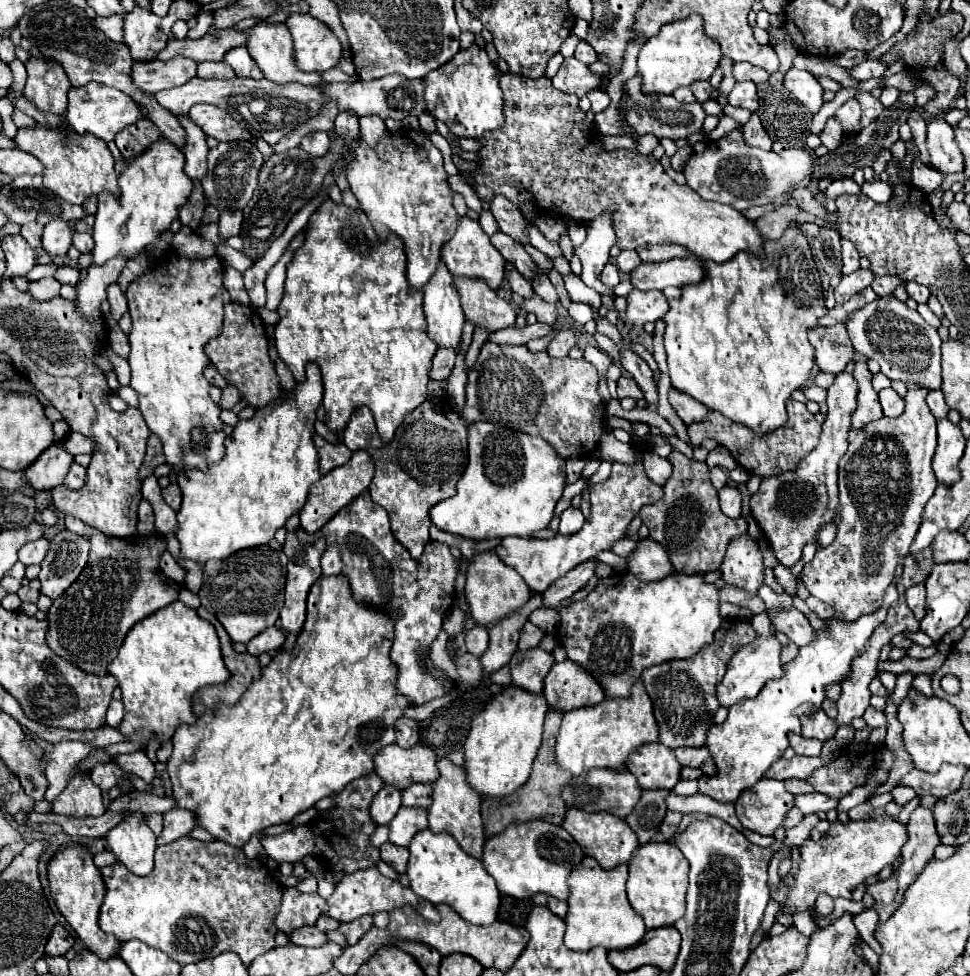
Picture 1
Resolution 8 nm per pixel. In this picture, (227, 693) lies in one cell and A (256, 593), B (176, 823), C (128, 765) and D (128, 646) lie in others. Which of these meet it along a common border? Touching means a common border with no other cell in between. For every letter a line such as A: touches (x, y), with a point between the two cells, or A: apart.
A: touches (219, 622)
B: apart
C: apart
D: touches (222, 659)

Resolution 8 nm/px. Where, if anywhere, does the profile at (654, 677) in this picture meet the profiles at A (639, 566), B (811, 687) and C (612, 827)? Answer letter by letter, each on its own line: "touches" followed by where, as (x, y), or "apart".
A: apart
B: touches (707, 733)
C: apart

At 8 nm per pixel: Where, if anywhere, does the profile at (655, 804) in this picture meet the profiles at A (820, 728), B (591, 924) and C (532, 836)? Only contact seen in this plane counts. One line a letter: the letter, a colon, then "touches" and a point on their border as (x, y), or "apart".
A: apart
B: apart
C: apart

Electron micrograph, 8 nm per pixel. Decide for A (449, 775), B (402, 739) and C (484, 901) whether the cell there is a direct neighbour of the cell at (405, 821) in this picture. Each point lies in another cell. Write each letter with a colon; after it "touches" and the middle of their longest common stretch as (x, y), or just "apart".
A: touches (427, 819)
B: apart
C: touches (415, 834)

